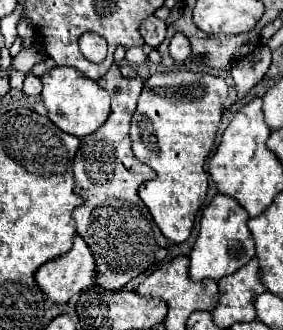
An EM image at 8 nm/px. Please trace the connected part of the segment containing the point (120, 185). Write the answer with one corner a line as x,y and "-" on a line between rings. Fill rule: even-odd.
112,65
108,73
98,79
98,85
112,95
112,111
98,131
80,139
82,143
74,157
74,193
82,195
86,201
72,213
72,217
78,235
84,237
94,253
98,267
96,283
110,291
120,291
130,279
160,263
168,253
168,239
154,225
152,215
138,197
138,187
154,179
156,173
134,157
128,137
130,117
136,109
142,83
140,77
122,77
118,65

